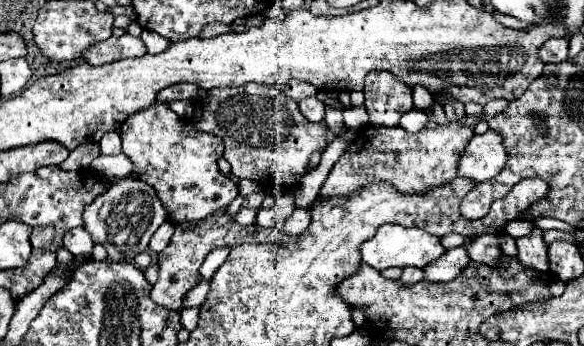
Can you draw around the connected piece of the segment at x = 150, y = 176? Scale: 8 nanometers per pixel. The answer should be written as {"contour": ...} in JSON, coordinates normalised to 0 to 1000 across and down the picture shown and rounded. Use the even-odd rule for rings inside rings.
{"contour":[[[265,292],[252,321],[238,321],[204,367],[211,402],[211,442],[228,471],[224,512],[255,529],[276,592],[286,604],[289,645],[341,639],[375,598],[389,598],[406,564],[406,535],[378,506],[372,460],[382,448],[382,408],[375,396],[337,379],[300,332],[286,298]]]}

